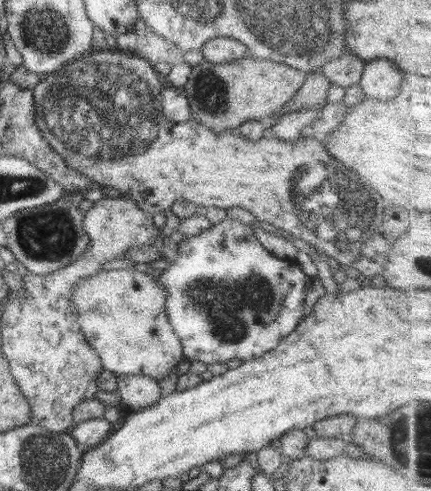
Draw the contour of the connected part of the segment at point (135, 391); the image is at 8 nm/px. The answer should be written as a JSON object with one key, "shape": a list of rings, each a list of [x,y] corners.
{"shape":[[[117,375],[116,392],[124,405],[136,410],[155,404],[162,397],[158,380],[147,375]]]}

